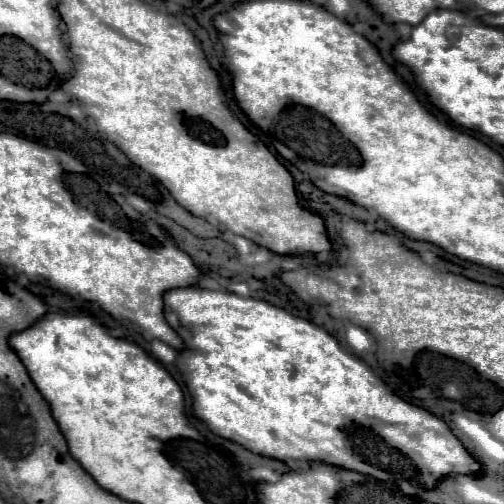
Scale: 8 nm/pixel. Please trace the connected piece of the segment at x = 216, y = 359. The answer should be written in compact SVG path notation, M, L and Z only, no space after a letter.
M179 287L179 289L171 289L165 291L163 295L163 303L165 303L165 319L167 323L175 329L175 333L183 339L183 349L177 353L177 369L185 379L185 385L191 393L193 399L193 415L203 421L215 435L225 437L229 441L235 441L239 445L243 445L245 449L271 457L271 459L295 459L295 461L325 461L343 469L353 469L357 473L365 473L369 477L375 477L379 481L397 481L397 479L407 479L413 485L419 485L423 489L433 489L447 473L463 473L463 475L479 475L479 463L465 451L465 447L461 445L461 441L451 433L451 429L445 425L445 421L441 421L439 417L431 415L429 411L409 405L407 401L401 401L401 397L393 395L387 385L377 379L377 375L369 369L369 365L347 353L335 337L331 337L325 329L291 315L289 311L275 307L267 301L261 299L253 299L253 297L239 297L235 293L225 293L225 291L211 291L211 289L203 289L203 287Z

